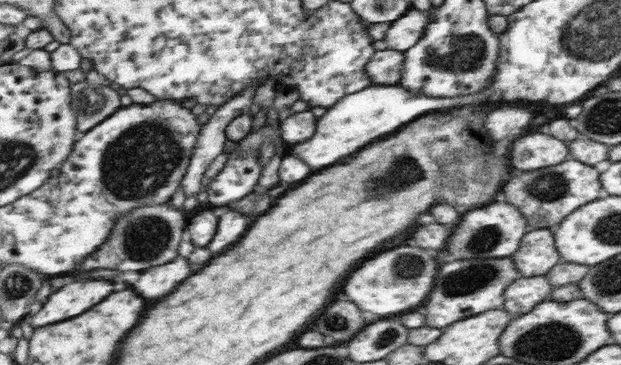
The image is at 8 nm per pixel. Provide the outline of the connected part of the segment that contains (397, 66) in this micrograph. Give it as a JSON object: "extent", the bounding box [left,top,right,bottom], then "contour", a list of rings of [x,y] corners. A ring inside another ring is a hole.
{"extent":[367,48,405,85],"contour":[[[387,48],[378,50],[367,65],[371,80],[378,85],[396,85],[401,83],[405,71],[405,51]]]}

